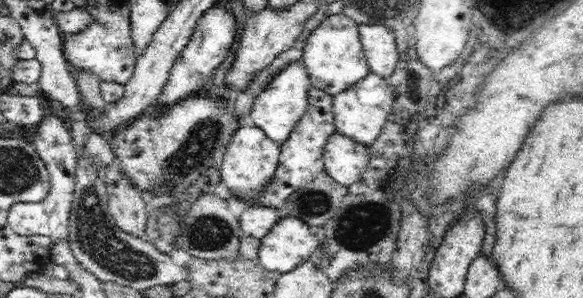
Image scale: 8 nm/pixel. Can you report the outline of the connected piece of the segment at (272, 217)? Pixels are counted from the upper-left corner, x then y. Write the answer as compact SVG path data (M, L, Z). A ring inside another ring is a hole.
M253 205L248 207L238 219L245 235L262 239L283 214L284 209Z

